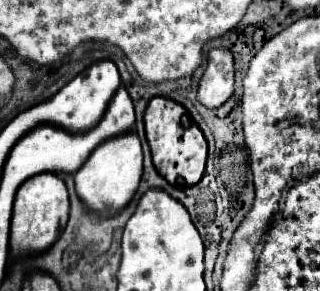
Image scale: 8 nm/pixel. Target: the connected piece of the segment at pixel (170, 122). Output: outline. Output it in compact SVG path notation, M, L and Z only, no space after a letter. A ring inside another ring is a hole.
M153 97L145 111L145 133L153 155L153 165L169 185L193 187L201 181L207 161L207 141L183 105L167 97Z

